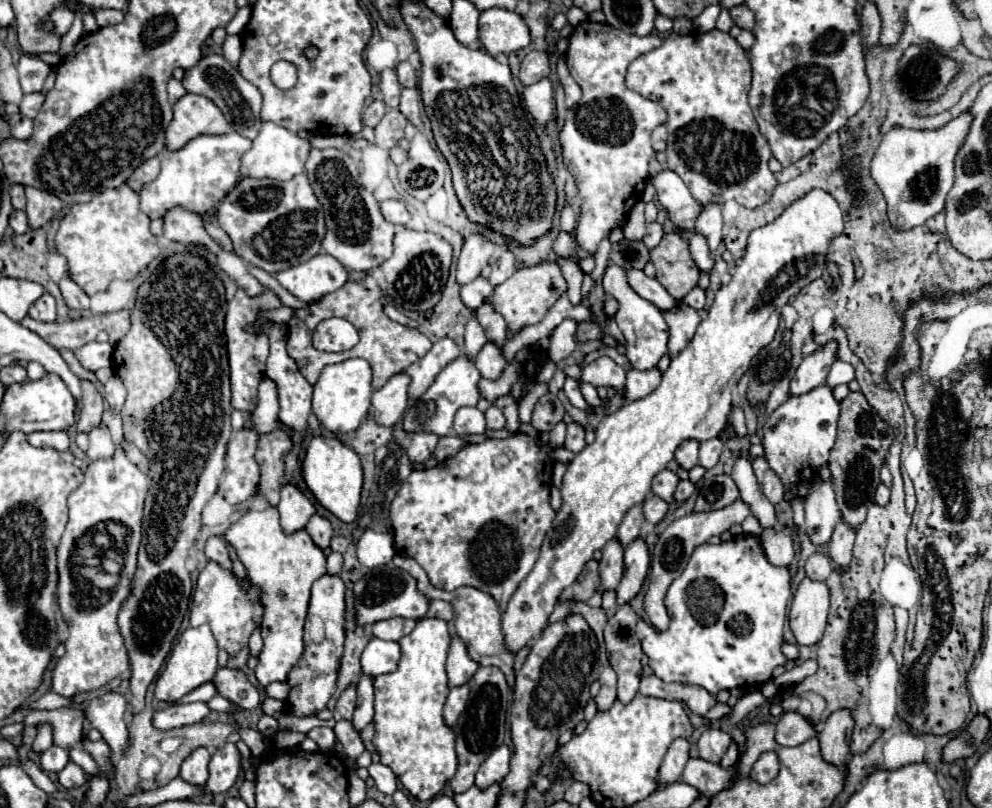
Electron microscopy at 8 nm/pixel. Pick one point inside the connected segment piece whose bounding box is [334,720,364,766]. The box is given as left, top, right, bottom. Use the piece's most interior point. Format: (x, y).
(347, 736)

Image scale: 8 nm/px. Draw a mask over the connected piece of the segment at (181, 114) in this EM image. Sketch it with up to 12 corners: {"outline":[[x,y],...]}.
{"outline":[[186,94],[174,104],[166,148],[184,148],[230,126],[212,100]]}

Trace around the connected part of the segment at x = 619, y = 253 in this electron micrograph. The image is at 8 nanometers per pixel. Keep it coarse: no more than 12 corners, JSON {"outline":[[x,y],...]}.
{"outline":[[642,242],[612,244],[610,260],[622,268],[644,268],[650,254]]}

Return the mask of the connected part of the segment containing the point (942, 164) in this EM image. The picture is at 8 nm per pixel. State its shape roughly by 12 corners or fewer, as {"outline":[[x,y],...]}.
{"outline":[[972,112],[892,128],[870,174],[894,228],[944,210]]}

